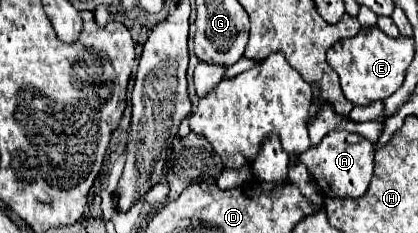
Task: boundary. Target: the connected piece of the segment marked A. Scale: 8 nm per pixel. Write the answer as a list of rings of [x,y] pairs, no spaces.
[[[330,131],[318,147],[312,147],[298,155],[298,159],[310,169],[324,197],[340,197],[340,199],[356,199],[366,193],[374,169],[374,143],[366,137],[350,131]]]

